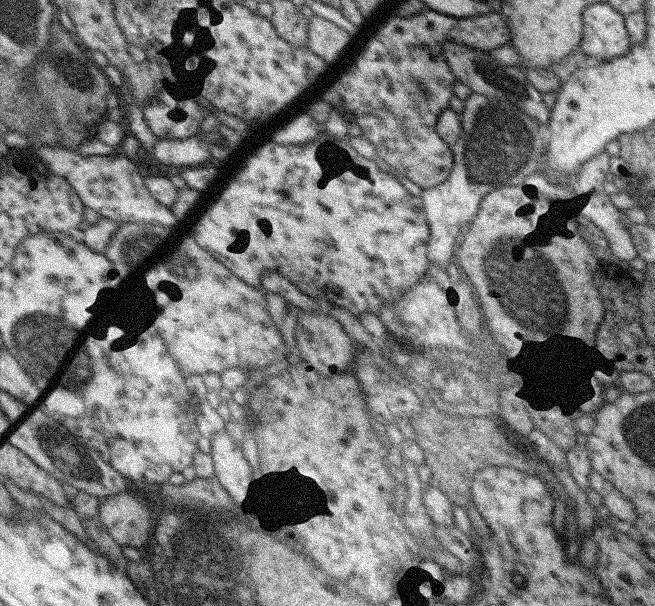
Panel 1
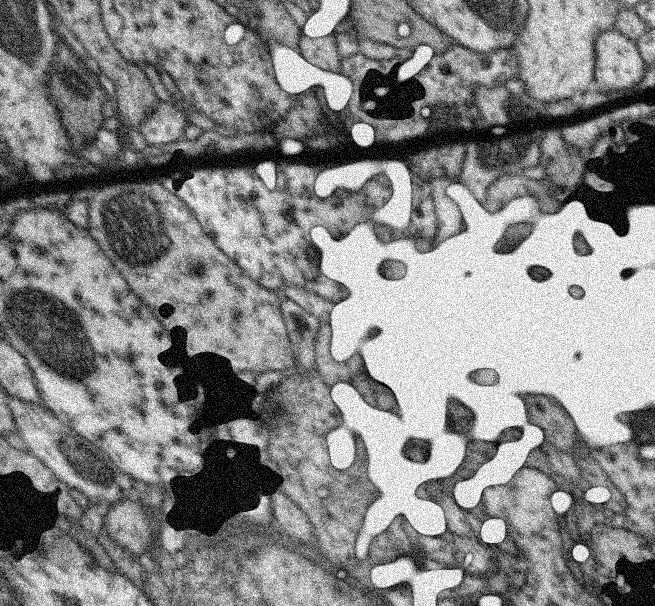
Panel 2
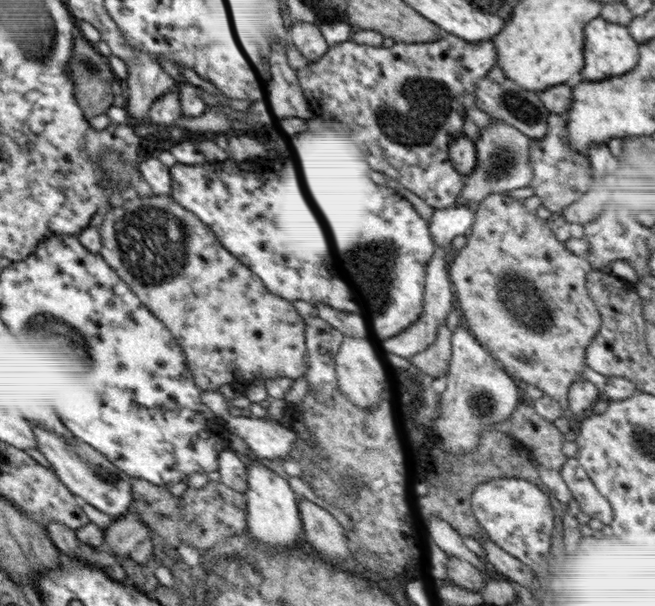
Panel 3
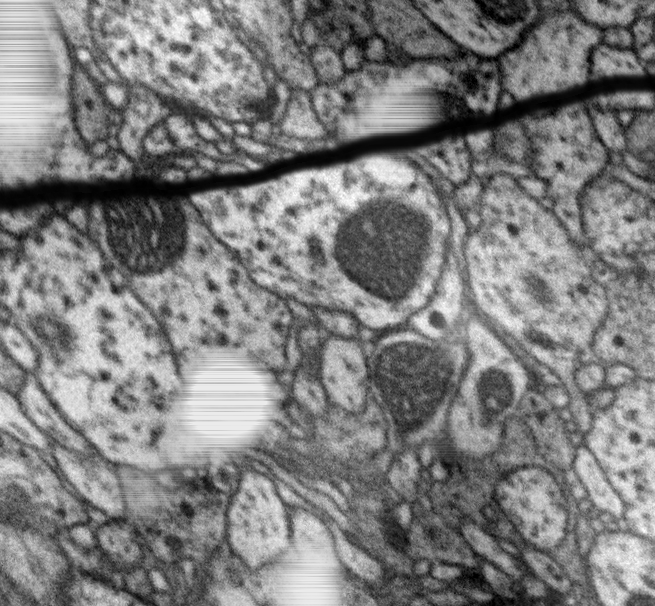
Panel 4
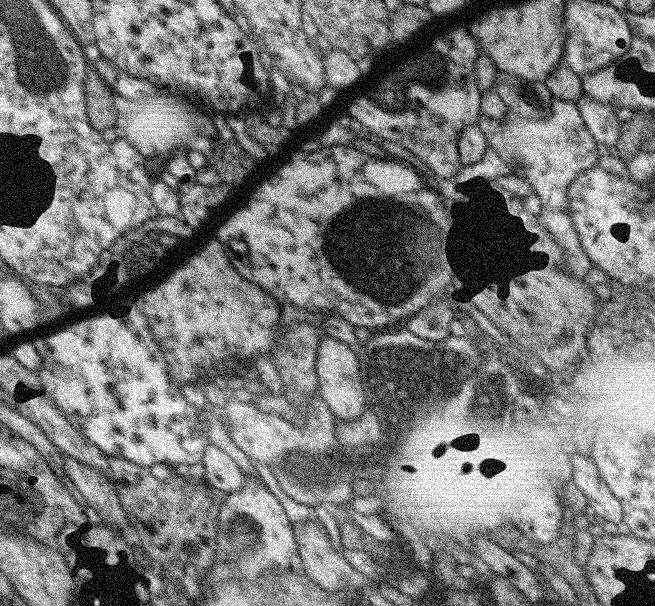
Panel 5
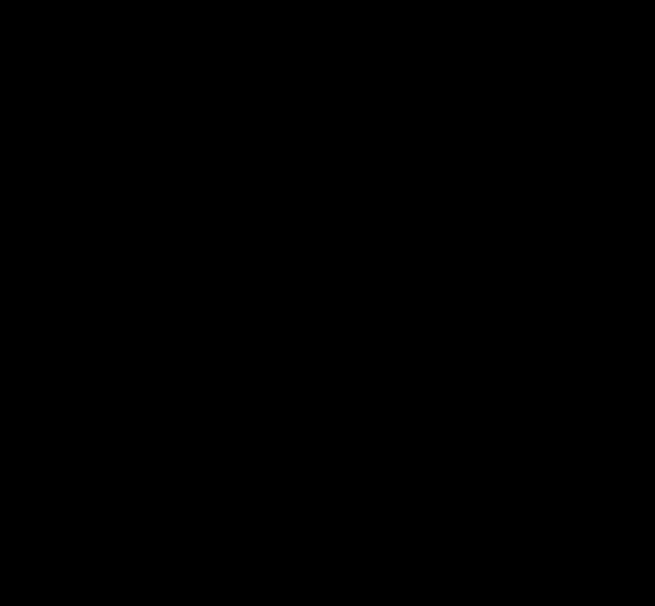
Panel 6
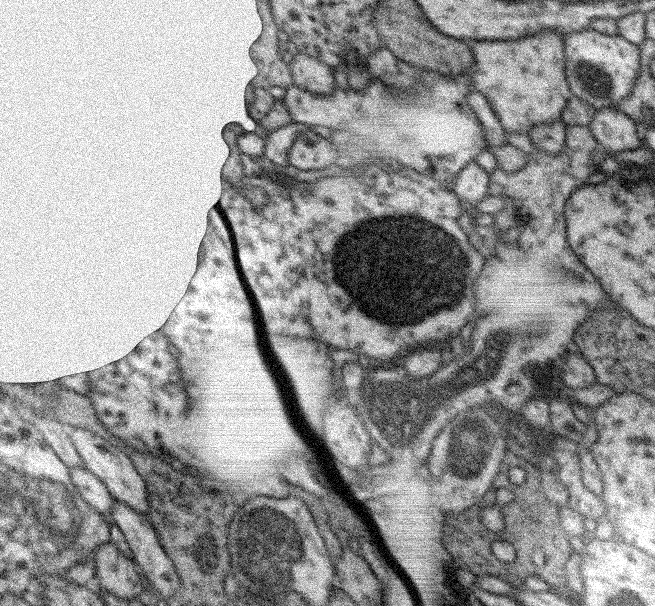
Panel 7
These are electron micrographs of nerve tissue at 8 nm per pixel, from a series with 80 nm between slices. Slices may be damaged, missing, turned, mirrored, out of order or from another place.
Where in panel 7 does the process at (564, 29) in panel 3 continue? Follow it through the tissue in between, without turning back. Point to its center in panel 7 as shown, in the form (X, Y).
(524, 80)

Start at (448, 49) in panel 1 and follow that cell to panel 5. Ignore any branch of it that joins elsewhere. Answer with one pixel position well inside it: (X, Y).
(532, 100)

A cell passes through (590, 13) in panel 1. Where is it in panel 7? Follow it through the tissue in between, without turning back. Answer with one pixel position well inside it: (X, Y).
(603, 70)

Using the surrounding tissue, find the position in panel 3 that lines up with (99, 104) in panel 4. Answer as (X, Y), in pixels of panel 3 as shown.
(107, 78)

